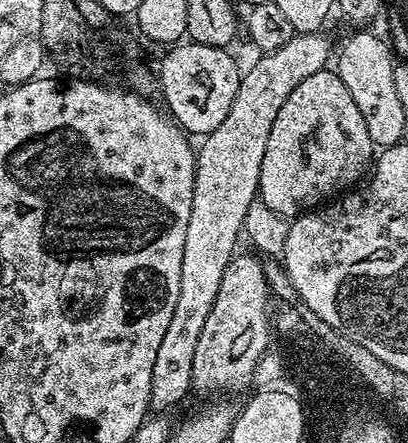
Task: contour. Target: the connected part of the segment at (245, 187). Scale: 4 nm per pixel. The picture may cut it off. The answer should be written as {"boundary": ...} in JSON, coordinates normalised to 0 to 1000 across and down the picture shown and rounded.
{"boundary":[[[721,74],[718,86],[703,90],[699,99],[681,113],[669,113],[659,120],[642,120],[632,140],[608,160],[593,165],[591,187],[586,190],[586,208],[576,208],[576,226],[566,233],[566,253],[556,253],[556,264],[547,269],[547,280],[537,280],[537,289],[527,289],[527,298],[500,305],[502,321],[480,341],[483,386],[478,388],[478,415],[473,418],[473,449],[468,451],[468,497],[458,506],[458,542],[449,542],[449,598],[439,605],[439,679],[429,684],[429,704],[419,711],[419,731],[409,731],[409,752],[400,756],[400,767],[390,774],[390,797],[380,804],[380,833],[370,840],[370,903],[368,919],[385,930],[414,930],[422,916],[434,916],[451,903],[473,880],[473,824],[478,822],[478,783],[488,770],[488,756],[498,749],[498,731],[507,731],[507,711],[517,707],[517,686],[527,686],[527,668],[537,668],[537,641],[547,641],[547,614],[556,614],[556,596],[576,578],[576,567],[583,562],[581,535],[588,540],[596,528],[600,490],[605,488],[605,470],[615,470],[615,460],[632,445],[635,431],[635,388],[645,379],[645,343],[654,343],[654,307],[664,307],[664,280],[674,280],[674,266],[684,260],[684,248],[703,228],[703,217],[752,178],[752,172],[765,172],[772,163],[799,156],[811,140],[811,122],[806,131],[806,95],[794,86],[794,74],[775,77],[730,77]]]}

